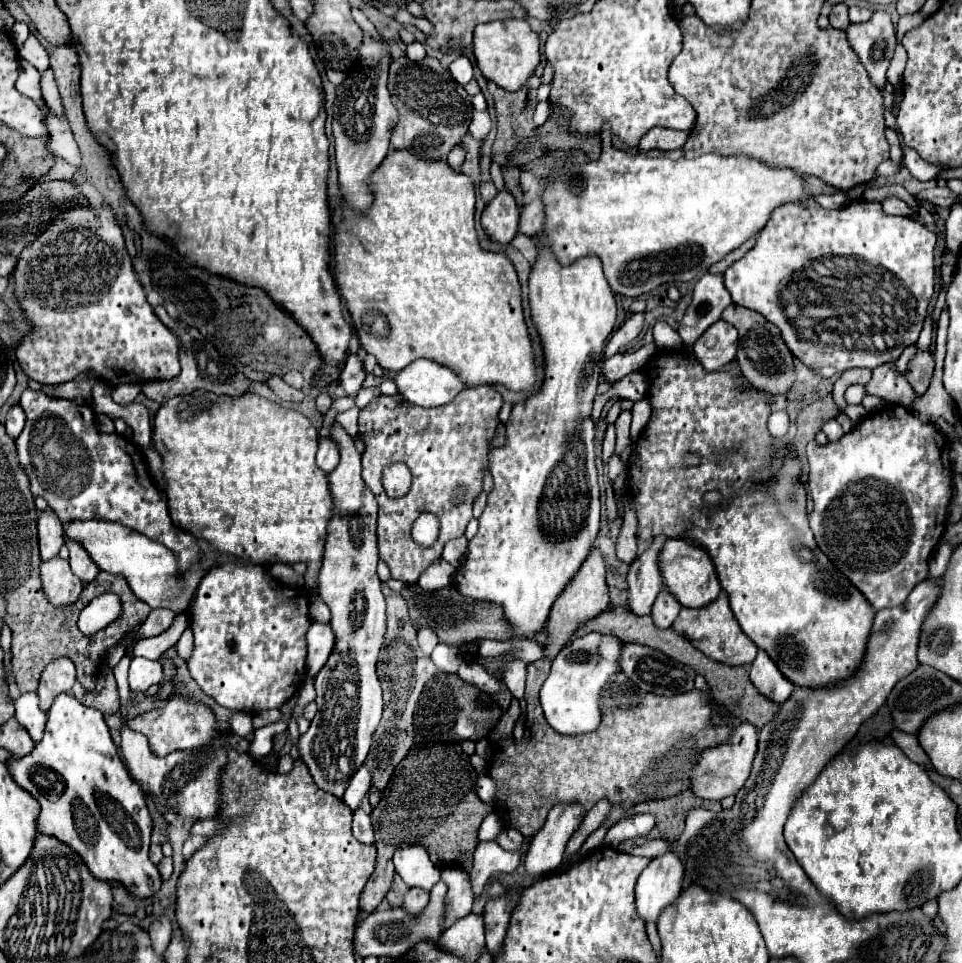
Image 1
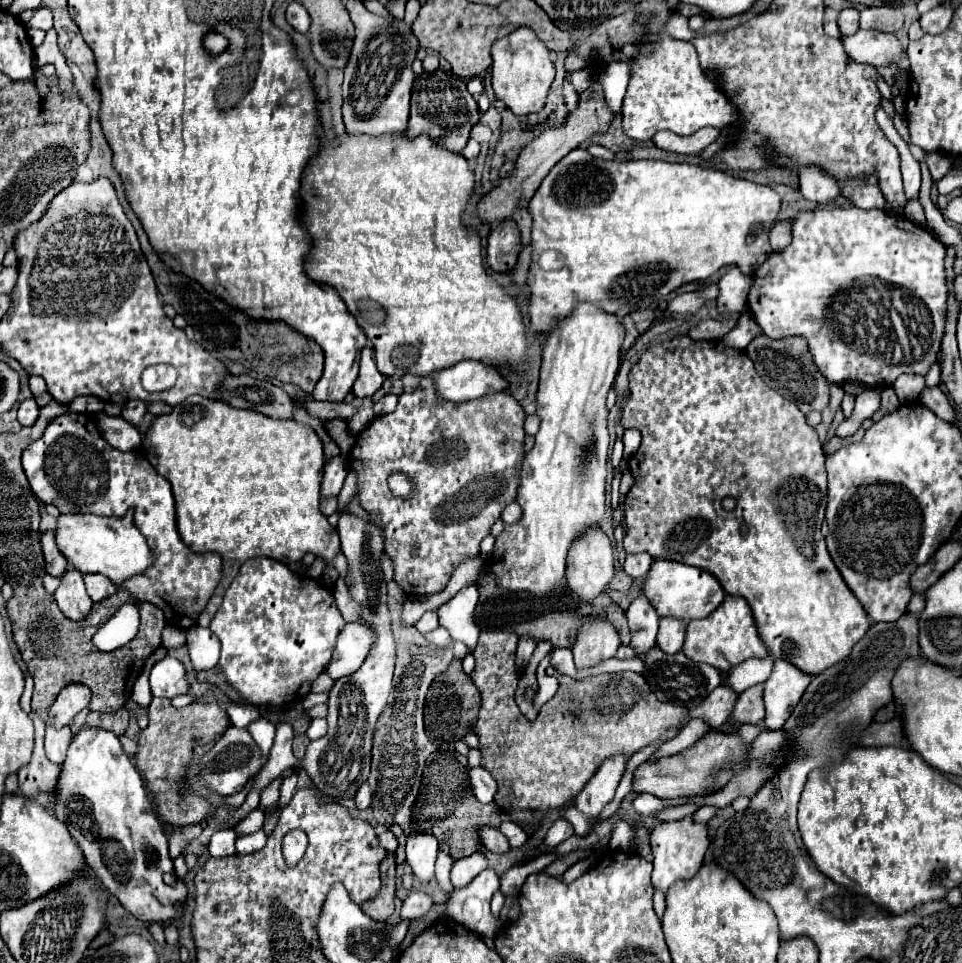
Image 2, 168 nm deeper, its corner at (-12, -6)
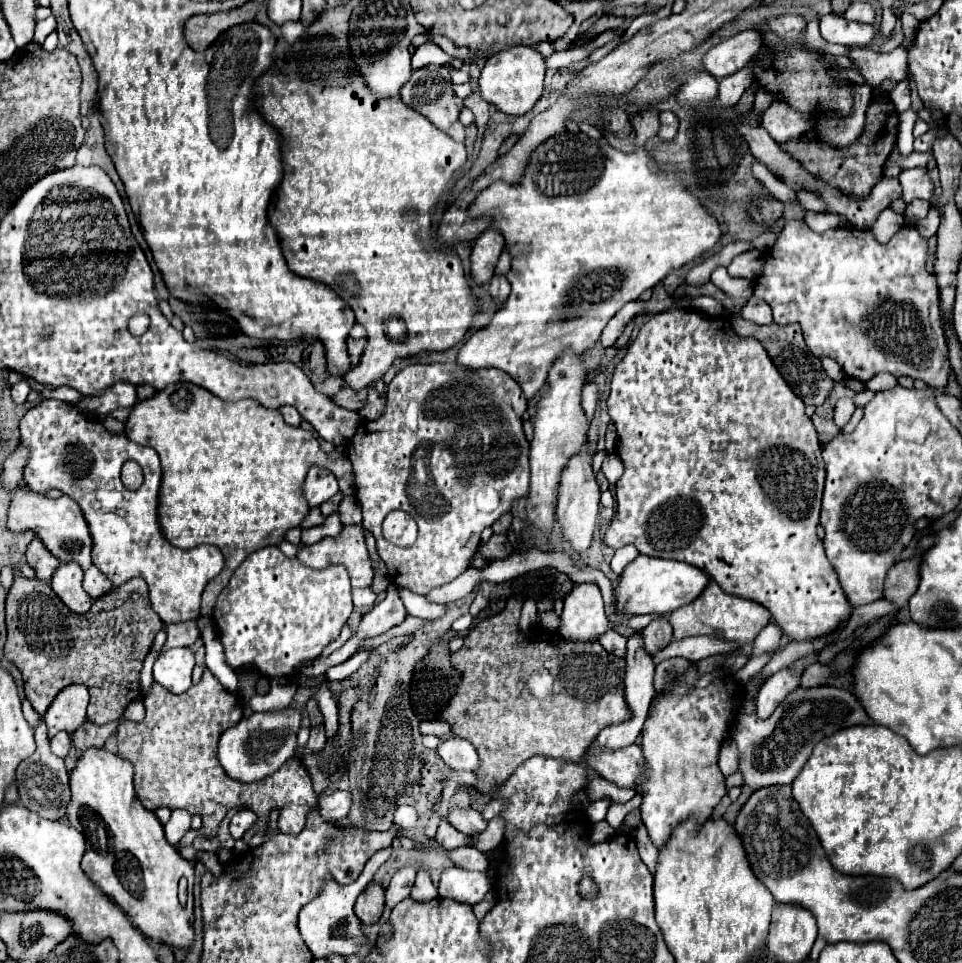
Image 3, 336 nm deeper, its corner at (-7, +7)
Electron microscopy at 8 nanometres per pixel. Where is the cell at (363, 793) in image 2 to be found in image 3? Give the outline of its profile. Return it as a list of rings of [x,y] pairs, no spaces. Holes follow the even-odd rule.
[[[336,790],[336,792],[330,794],[330,796],[322,796],[320,806],[322,806],[320,816],[322,816],[326,822],[334,822],[336,818],[344,818],[344,816],[348,816],[350,806],[352,806],[350,792],[348,792],[348,790]]]

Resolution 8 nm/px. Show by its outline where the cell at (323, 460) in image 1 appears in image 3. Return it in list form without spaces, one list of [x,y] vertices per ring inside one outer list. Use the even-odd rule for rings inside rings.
[[[310,468],[306,482],[304,482],[304,496],[310,506],[320,506],[328,498],[332,498],[338,492],[338,482],[330,470],[324,468]]]

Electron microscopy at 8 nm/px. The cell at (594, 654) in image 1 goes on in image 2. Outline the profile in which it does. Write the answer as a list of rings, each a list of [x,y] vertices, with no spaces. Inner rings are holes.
[[[589,619],[579,625],[571,653],[577,669],[583,669],[595,667],[599,661],[613,657],[619,645],[619,635],[607,619]]]

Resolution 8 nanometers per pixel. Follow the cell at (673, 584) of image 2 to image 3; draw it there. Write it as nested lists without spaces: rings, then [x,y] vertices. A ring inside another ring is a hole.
[[[640,554],[624,568],[618,586],[614,588],[614,594],[618,608],[626,614],[670,614],[694,602],[704,592],[708,582],[710,578],[696,566],[678,560],[662,560]]]

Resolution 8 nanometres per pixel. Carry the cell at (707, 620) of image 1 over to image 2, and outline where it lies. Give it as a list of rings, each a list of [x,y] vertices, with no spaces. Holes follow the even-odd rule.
[[[727,595],[725,601],[705,619],[689,621],[687,637],[683,645],[683,653],[693,661],[703,661],[713,665],[719,671],[729,671],[731,667],[743,663],[745,659],[759,657],[763,659],[769,651],[765,643],[759,639],[759,631],[751,613],[751,607],[743,597]]]

